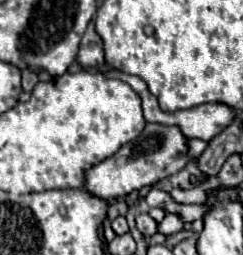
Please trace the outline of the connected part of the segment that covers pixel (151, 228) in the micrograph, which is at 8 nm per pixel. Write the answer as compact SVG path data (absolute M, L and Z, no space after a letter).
M141 212L139 216L137 216L137 228L139 228L139 232L143 234L143 236L153 236L155 232L157 232L157 222L147 214L147 212Z

